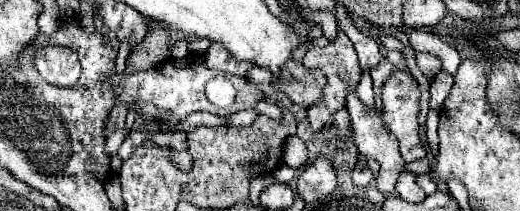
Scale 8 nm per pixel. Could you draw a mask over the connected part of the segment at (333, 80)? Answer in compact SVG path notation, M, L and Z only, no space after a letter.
M339 32L337 38L325 47L320 48L318 46L313 46L308 50L302 63L306 67L321 69L321 72L325 74L325 78L327 78L327 84L325 84L323 96L321 96L321 102L315 104L315 106L311 106L311 108L307 110L307 118L309 118L311 128L313 128L315 132L321 132L325 126L331 126L331 124L333 124L333 114L335 114L335 110L343 108L347 90L355 88L355 86L359 84L359 80L361 80L361 68L358 57L351 40L349 40L343 32Z

